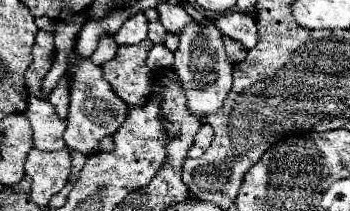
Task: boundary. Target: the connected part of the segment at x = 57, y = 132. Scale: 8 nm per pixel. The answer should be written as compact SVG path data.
M30 98L26 116L34 130L34 146L42 150L60 150L66 148L62 138L66 130L66 118L60 118L54 106L44 98Z

